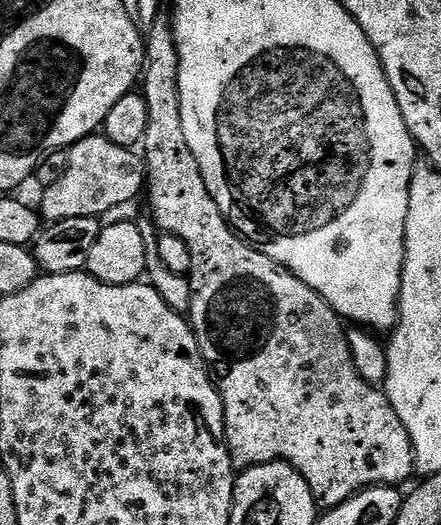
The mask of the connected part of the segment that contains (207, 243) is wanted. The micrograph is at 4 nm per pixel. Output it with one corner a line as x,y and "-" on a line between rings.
157,20
146,34
144,69
142,71
142,87
144,86
142,95
146,102
146,108
149,109
149,124
142,141
142,157
146,167
146,198
148,194
148,206
152,209
150,217
155,222
157,231
178,236
178,240
184,240
186,248
190,250
192,303
188,309
187,317
192,323
192,331
198,340
198,348
202,352
204,362
215,381
216,389
219,390
220,399
224,405
224,441
228,443
233,467
247,468
249,466
261,466
267,462
289,462
306,480
306,484
310,484
310,492
316,498
317,503
324,508
340,506
347,498
352,498
360,491
368,489
369,486
399,487
400,482
406,481
410,476
413,477
416,468
416,453
412,451
412,441
402,424
402,420
398,420
398,412
394,412
394,408
383,389
379,385
366,381
358,372
356,362
352,359
352,348
348,345
348,334
346,329
344,330
345,323
340,315
334,312
334,308
330,308
330,304
326,304
326,300
322,300
322,296
318,292
314,292
314,288
310,288
302,280
295,278
285,266
280,266
274,260
270,260
270,256
266,256
262,251
245,241
229,226
228,219
224,217
218,204
214,204
214,200
202,180
198,160
194,160
194,156
186,144
186,136
182,132
182,112
180,111
180,97
178,96
179,67
180,61
176,51
176,41
172,35
172,27
167,21

